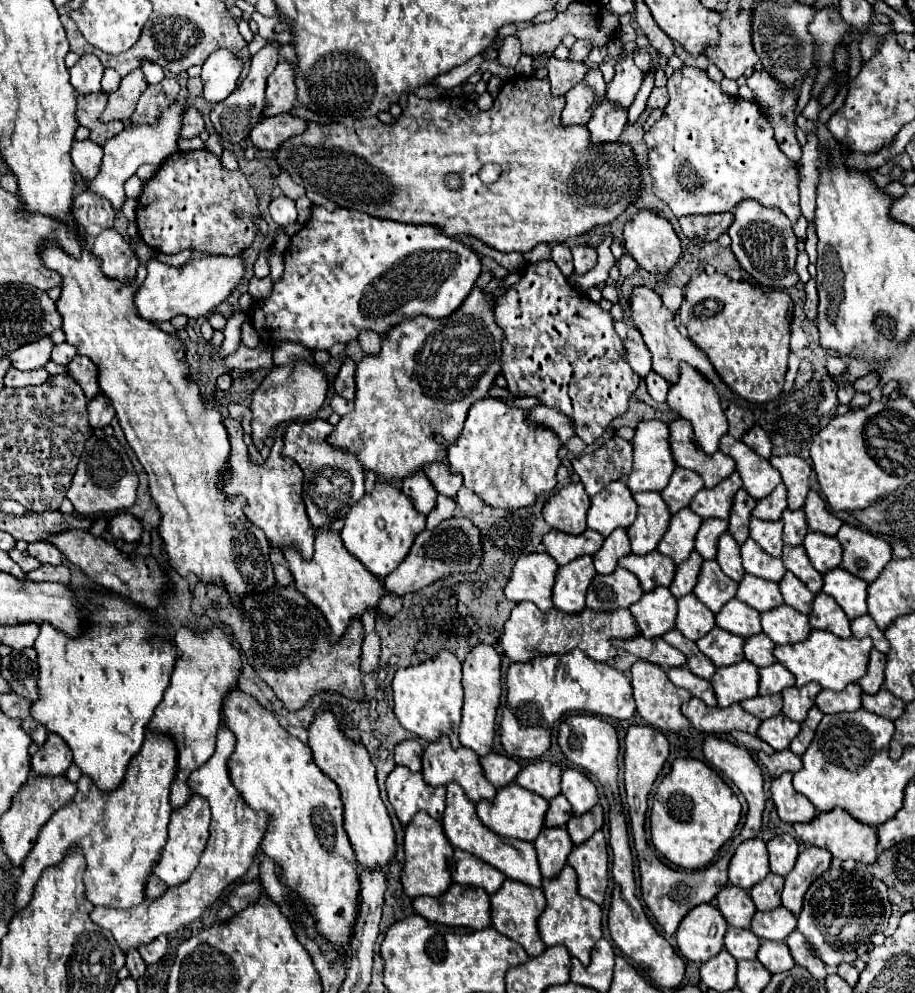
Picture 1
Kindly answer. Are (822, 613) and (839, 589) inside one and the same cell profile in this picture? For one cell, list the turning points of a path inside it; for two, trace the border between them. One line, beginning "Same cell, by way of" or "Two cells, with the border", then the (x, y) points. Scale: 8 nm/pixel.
Two cells, with the border (822, 591), (825, 592), (825, 594), (832, 596), (837, 601), (837, 604), (839, 604), (839, 606), (843, 608), (845, 614), (847, 614), (850, 620)

